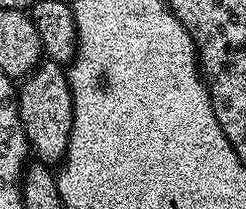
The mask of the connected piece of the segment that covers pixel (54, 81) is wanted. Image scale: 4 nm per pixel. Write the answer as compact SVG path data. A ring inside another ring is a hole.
M47 58L41 59L33 72L23 77L16 94L16 109L20 115L20 121L24 127L24 137L28 140L31 155L39 163L56 166L63 161L68 143L70 142L70 130L72 129L72 91L68 86L68 73L61 65Z

